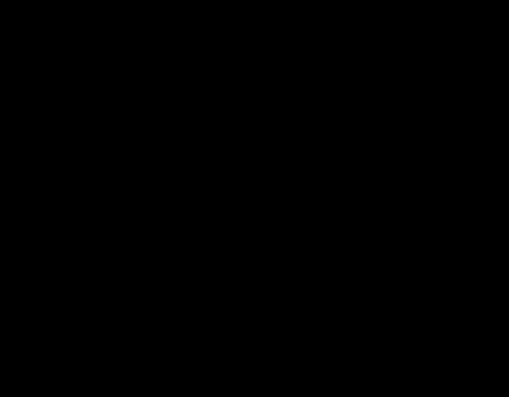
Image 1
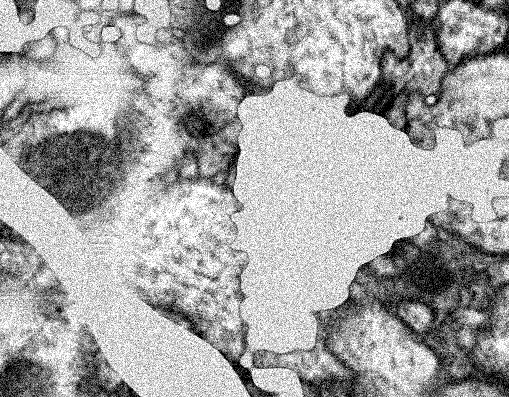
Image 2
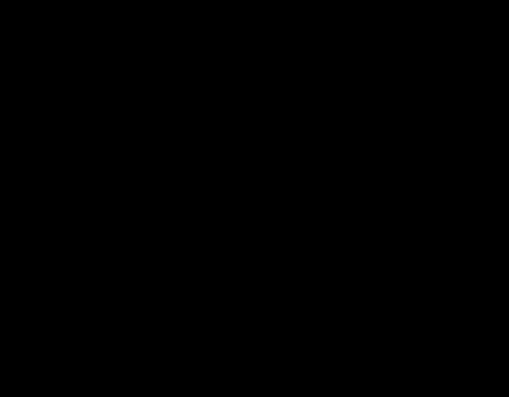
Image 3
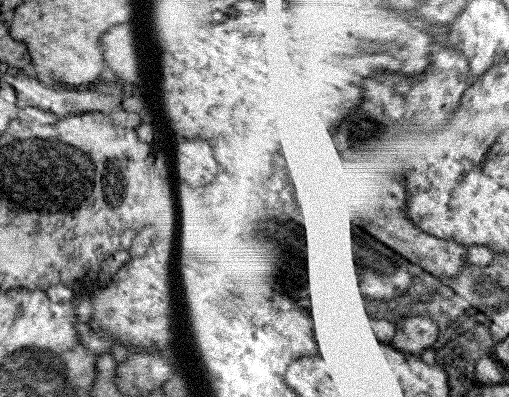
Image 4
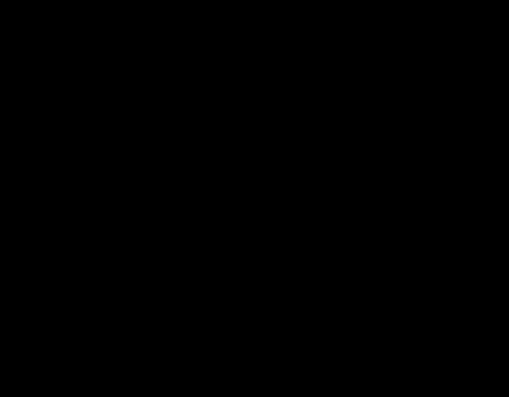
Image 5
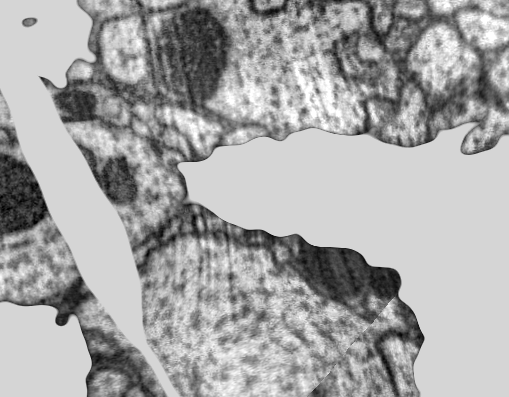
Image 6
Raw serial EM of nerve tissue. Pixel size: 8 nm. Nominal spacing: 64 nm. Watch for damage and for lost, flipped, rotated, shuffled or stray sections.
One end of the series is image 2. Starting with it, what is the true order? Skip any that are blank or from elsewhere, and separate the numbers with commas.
2, 4, 6

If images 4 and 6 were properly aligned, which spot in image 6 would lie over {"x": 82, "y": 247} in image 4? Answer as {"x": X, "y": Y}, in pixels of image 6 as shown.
{"x": 42, "y": 267}

